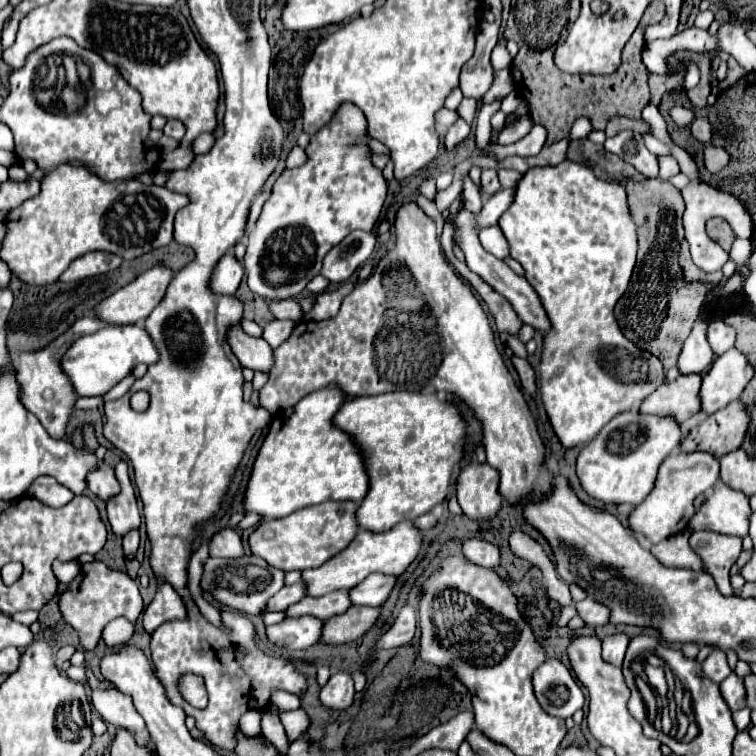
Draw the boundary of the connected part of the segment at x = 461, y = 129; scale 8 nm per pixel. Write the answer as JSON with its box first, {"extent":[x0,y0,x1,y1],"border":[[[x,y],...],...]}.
{"extent":[446,118,470,150],"border":[[[460,118],[460,120],[448,130],[448,134],[446,134],[446,148],[448,148],[448,150],[456,148],[460,142],[464,142],[464,140],[468,138],[468,134],[470,134],[470,126]]]}

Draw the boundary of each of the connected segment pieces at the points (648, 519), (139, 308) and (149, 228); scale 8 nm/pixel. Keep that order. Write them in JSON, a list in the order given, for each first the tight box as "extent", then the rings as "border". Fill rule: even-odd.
[{"extent":[630,450,720,544],"border":[[[674,450],[660,466],[656,486],[648,498],[630,512],[630,530],[646,536],[652,544],[684,532],[694,514],[694,498],[712,488],[720,478],[720,462],[708,452],[682,452]]]},{"extent":[96,266,174,324],"border":[[[154,266],[142,272],[134,282],[120,288],[98,304],[96,316],[110,324],[136,324],[162,302],[174,272],[166,266]]]},{"extent":[2,164,190,286],"border":[[[64,164],[52,170],[48,178],[42,178],[42,190],[36,198],[30,198],[28,202],[24,202],[22,206],[18,206],[8,214],[6,220],[8,234],[2,242],[4,246],[2,258],[4,262],[8,262],[8,266],[12,266],[12,272],[18,274],[20,280],[34,286],[56,282],[72,260],[94,250],[112,252],[124,260],[134,260],[156,248],[168,246],[174,240],[172,236],[174,216],[188,202],[190,200],[184,194],[172,192],[168,188],[146,186],[138,180],[132,180],[132,198],[130,198],[128,182],[100,182],[100,178],[92,178],[88,170]]]}]

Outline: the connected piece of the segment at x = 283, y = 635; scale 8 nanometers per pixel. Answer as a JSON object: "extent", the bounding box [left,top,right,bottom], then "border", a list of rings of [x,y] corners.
{"extent":[268,616,324,650],"border":[[[298,616],[286,618],[280,624],[268,626],[268,640],[288,648],[288,650],[304,650],[322,640],[322,626],[324,622],[314,616]]]}

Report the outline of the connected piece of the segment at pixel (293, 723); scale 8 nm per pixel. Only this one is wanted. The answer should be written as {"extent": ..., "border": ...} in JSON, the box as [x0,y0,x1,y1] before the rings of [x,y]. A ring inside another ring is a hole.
{"extent":[270,704,310,742],"border":[[[272,704],[272,706],[270,706],[270,712],[280,716],[280,720],[282,720],[282,724],[284,724],[284,728],[286,728],[286,734],[288,734],[288,740],[290,740],[290,742],[294,742],[300,734],[304,734],[304,732],[310,728],[310,718],[308,718],[308,714],[306,714],[302,708],[296,710],[296,712],[280,714],[278,708]]]}

